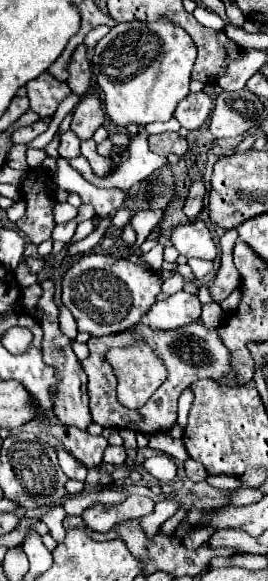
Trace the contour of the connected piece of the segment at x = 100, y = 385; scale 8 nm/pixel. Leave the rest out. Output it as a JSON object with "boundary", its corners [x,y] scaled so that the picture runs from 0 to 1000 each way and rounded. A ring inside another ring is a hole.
{"boundary":[[[739,551],[716,554],[687,565],[642,568],[642,571],[567,571],[560,565],[493,565],[478,571],[455,575],[410,575],[388,582],[336,582],[328,585],[328,599],[336,599],[336,613],[321,620],[299,620],[299,630],[313,633],[313,640],[328,644],[328,678],[336,678],[336,709],[343,709],[343,723],[388,737],[485,737],[500,744],[530,744],[530,747],[590,747],[627,740],[649,726],[657,726],[657,706],[664,706],[664,685],[672,678],[716,661],[739,657],[754,651],[791,651],[813,654],[828,644],[858,640],[858,606],[851,599],[828,592],[828,585],[799,568],[769,568],[769,561]],[[500,578],[515,585],[552,589],[612,620],[619,633],[627,633],[627,651],[619,657],[575,675],[575,682],[545,692],[537,702],[522,706],[470,706],[455,695],[440,695],[433,688],[433,647],[410,633],[410,627],[388,620],[388,609],[403,599],[433,599],[433,596],[485,596],[500,589]]]}

